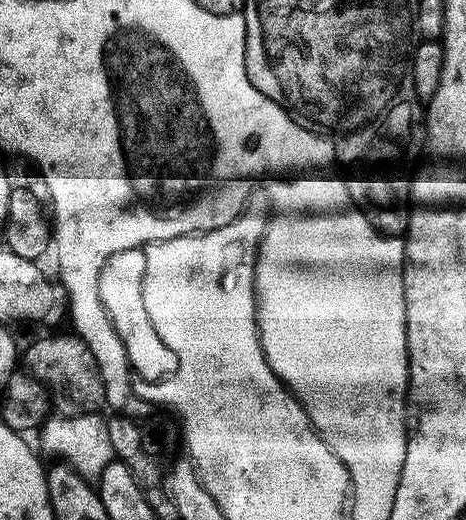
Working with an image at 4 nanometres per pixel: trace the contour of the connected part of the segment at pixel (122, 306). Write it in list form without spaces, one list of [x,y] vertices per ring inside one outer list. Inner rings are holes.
[[[121,252],[121,254],[113,256],[113,260],[109,262],[109,266],[103,272],[103,281],[98,284],[98,293],[107,298],[103,302],[105,312],[109,314],[113,326],[127,350],[127,357],[132,369],[137,367],[137,362],[141,362],[141,364],[167,362],[167,360],[141,360],[141,356],[147,356],[147,354],[151,354],[151,356],[167,354],[167,352],[159,352],[159,350],[165,350],[163,339],[157,340],[157,336],[155,336],[157,330],[153,327],[150,315],[146,313],[144,291],[139,291],[139,280],[143,280],[144,270],[145,261],[143,261],[141,254],[137,254],[137,252]],[[111,296],[124,296],[124,300],[111,300]],[[147,346],[149,348],[159,348],[159,350],[147,352]]]

